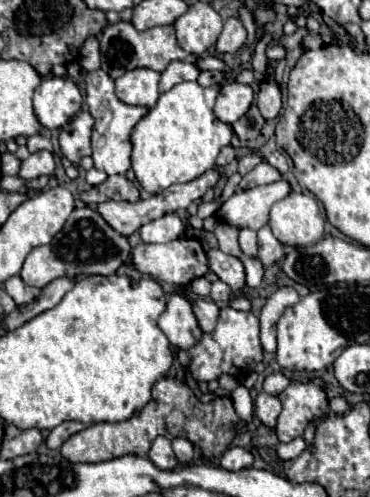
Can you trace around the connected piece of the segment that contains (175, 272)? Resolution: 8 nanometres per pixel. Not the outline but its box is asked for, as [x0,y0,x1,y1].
[132,237,210,285]

